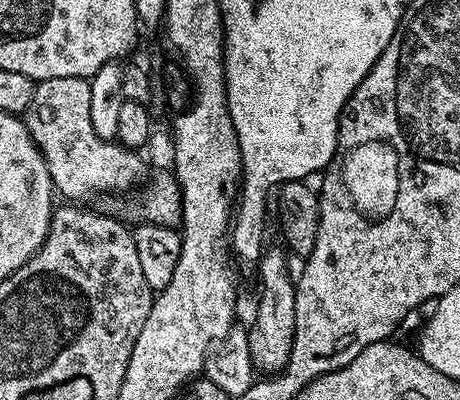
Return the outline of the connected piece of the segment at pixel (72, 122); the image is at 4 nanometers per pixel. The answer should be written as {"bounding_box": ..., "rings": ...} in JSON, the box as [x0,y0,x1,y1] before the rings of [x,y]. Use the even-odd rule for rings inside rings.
{"bounding_box":[26,77,144,199],"rings":[[[63,77],[39,82],[30,99],[26,124],[28,134],[40,148],[40,154],[44,156],[44,162],[48,165],[53,190],[59,196],[61,193],[62,196],[68,197],[64,199],[84,197],[87,193],[108,193],[111,189],[131,190],[137,184],[135,181],[139,179],[140,172],[144,169],[139,152],[125,149],[119,143],[104,141],[94,131],[94,123],[90,123],[90,84],[83,77]]]}

